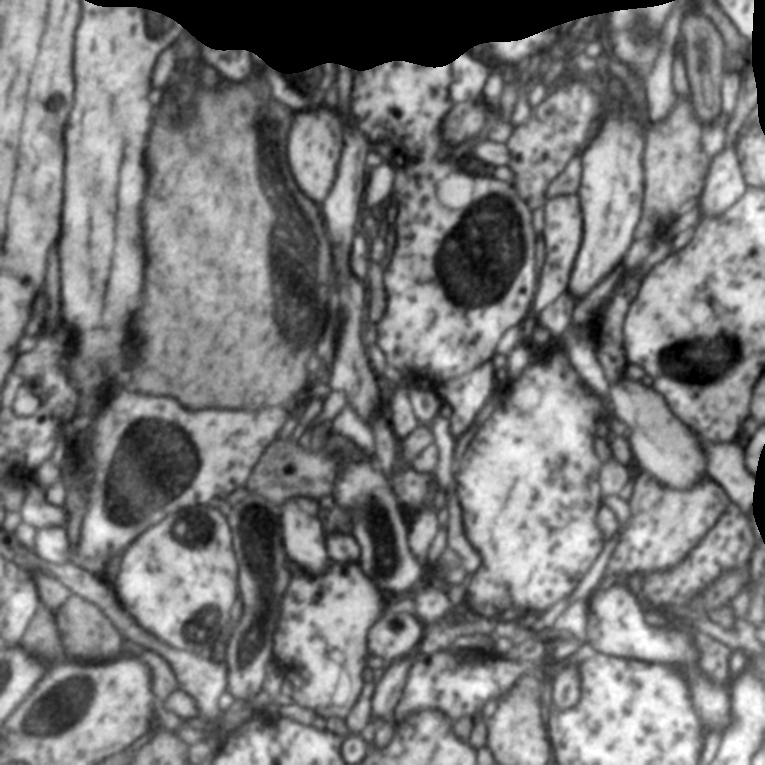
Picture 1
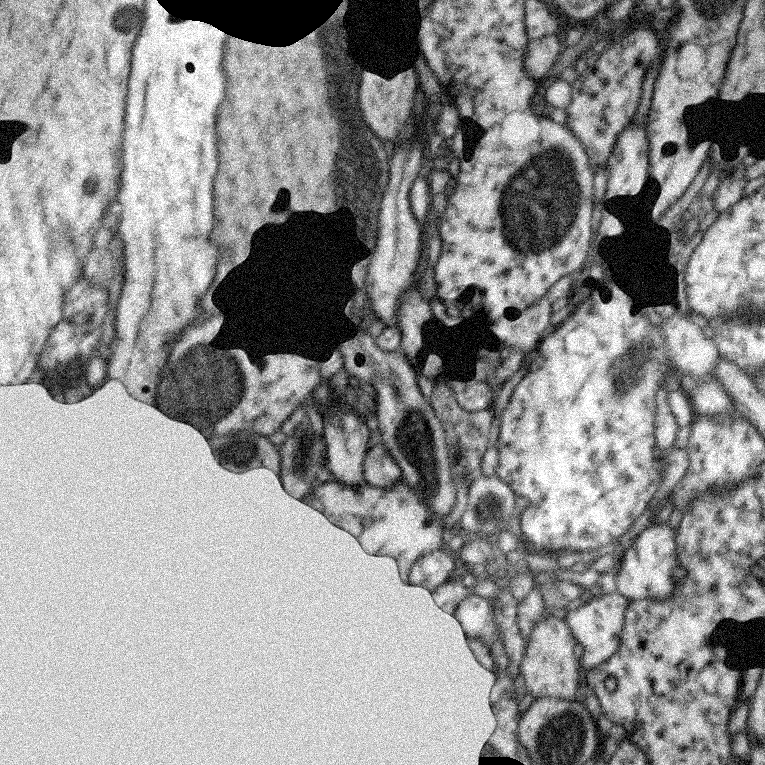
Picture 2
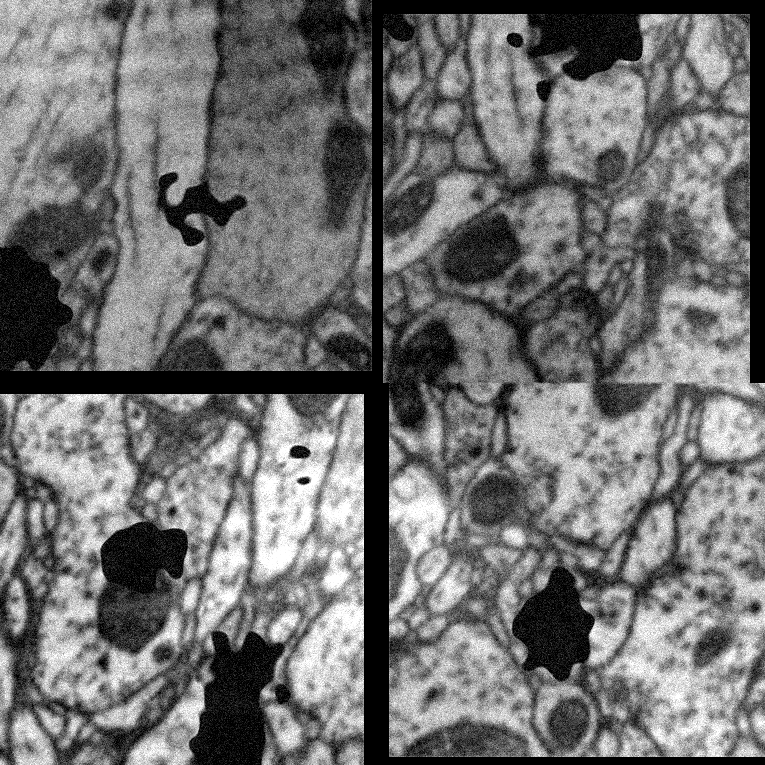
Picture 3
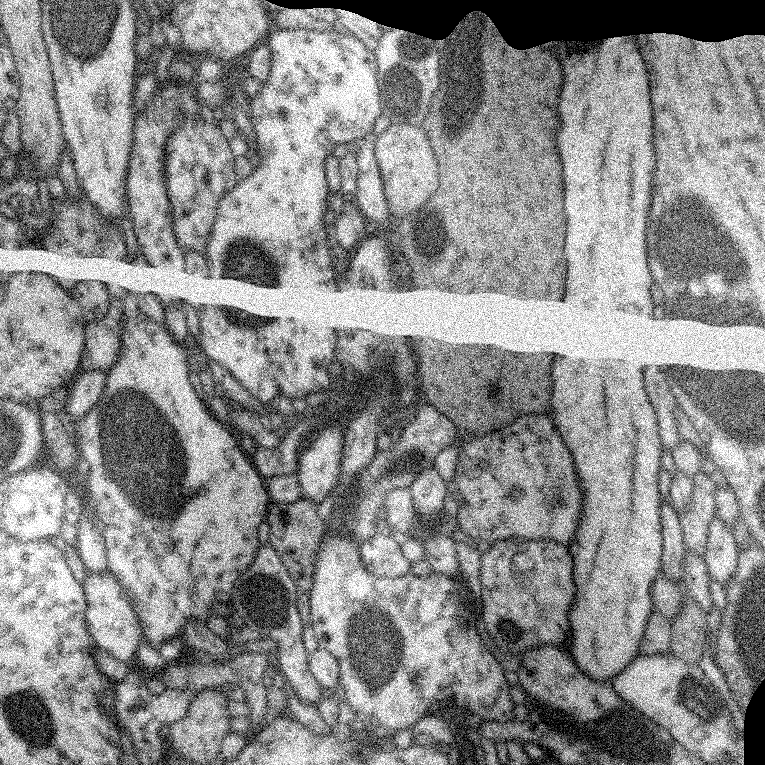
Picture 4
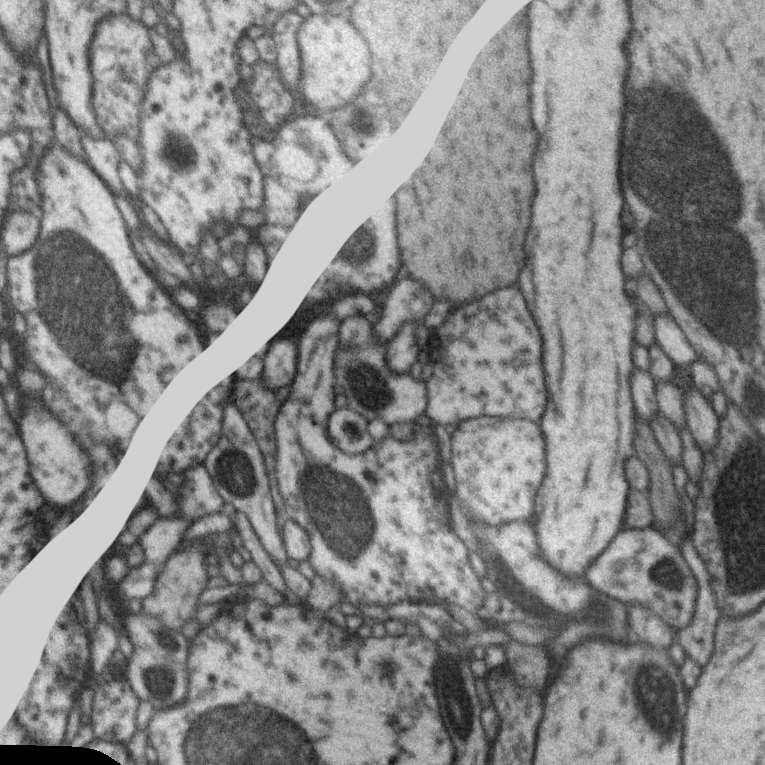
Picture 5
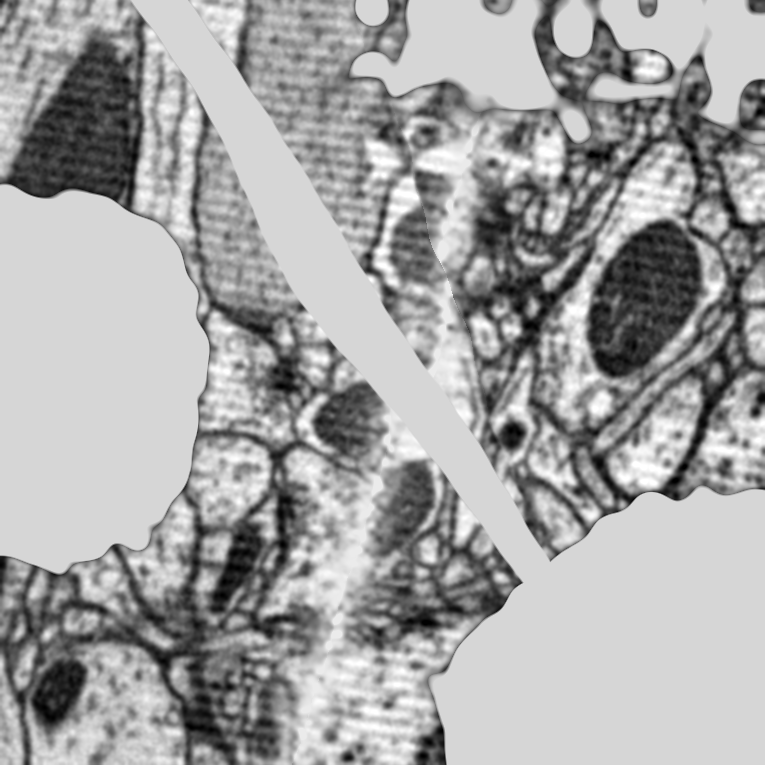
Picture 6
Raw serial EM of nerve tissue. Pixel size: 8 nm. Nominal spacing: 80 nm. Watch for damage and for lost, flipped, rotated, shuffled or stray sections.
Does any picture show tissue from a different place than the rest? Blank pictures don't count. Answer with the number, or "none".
none

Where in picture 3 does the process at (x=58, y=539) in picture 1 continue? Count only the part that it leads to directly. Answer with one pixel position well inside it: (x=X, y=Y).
(x=455, y=78)

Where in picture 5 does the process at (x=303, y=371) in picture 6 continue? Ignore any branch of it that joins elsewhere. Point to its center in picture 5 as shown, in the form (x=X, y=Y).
(x=401, y=351)

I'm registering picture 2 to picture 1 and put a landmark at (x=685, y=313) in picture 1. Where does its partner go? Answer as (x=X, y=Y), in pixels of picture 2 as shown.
(x=744, y=266)

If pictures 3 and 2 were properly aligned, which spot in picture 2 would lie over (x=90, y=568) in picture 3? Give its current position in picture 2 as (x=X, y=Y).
(x=491, y=174)

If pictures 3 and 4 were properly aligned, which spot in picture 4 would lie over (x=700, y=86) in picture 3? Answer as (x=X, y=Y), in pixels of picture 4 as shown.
(x=425, y=552)

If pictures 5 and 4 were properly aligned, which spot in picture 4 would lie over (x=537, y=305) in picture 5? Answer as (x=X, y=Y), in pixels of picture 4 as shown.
(x=563, y=426)

